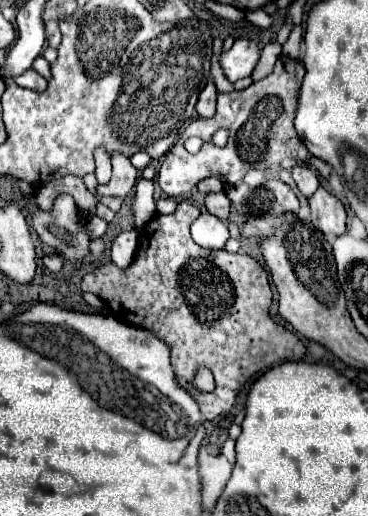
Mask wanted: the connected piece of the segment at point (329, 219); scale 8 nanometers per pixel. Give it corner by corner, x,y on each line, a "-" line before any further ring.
318,187
308,203
312,211
312,223
318,227
318,231
330,237
346,233
346,209
332,193
328,193
324,187

